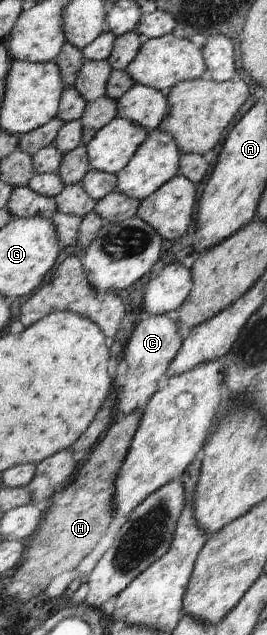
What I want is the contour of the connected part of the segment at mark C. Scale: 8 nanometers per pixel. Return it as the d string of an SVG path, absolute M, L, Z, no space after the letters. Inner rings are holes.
M170 314L150 315L140 321L133 330L132 339L129 340L125 351L120 356L120 359L125 359L128 366L125 373L126 381L121 387L115 389L117 408L123 414L128 415L134 410L144 409L150 398L161 388L168 366L182 343L177 330L174 316Z

